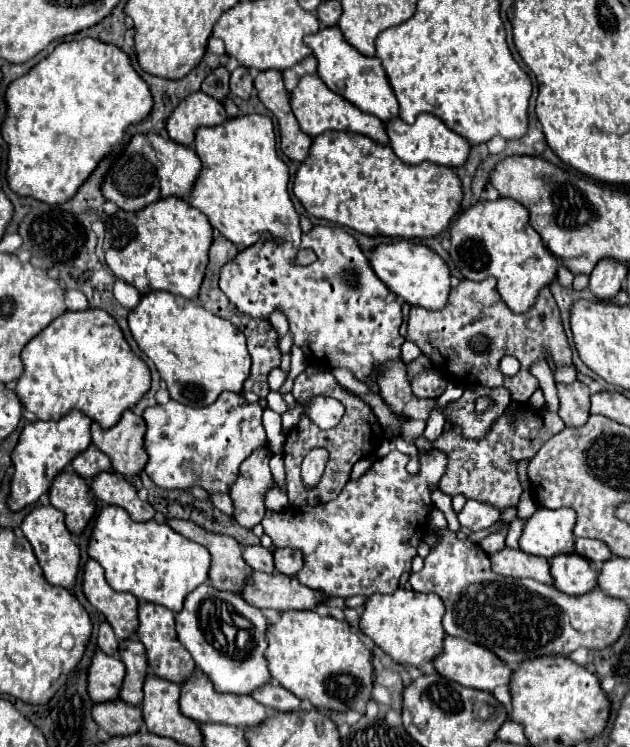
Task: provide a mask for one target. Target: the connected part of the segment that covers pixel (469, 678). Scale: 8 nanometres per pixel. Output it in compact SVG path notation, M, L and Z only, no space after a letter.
M454 636L444 638L444 652L432 664L448 680L454 680L466 688L476 688L486 692L492 692L498 686L510 686L510 678L512 678L512 668L502 664L502 660L492 652L488 652L488 648L480 648L470 640L454 638Z

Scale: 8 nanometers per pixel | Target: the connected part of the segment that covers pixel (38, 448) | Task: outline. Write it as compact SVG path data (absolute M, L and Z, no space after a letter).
M72 410L58 422L32 422L26 424L20 442L12 452L12 462L14 462L14 476L12 476L12 500L10 508L22 510L24 506L36 502L42 494L46 494L54 482L54 478L72 462L74 456L84 452L92 440L90 440L90 424L92 420L78 412Z

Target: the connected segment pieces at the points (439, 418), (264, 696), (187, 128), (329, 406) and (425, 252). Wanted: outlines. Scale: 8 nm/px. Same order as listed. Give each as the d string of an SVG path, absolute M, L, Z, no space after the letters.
M432 412L430 414L430 420L428 420L428 424L426 424L426 430L424 430L424 438L428 440L428 442L434 442L440 434L442 434L442 430L444 430L444 416L442 416L442 412Z
M272 680L270 686L252 692L252 696L254 700L258 700L260 704L264 704L274 712L296 712L302 706L302 700L296 698L292 692L288 692L284 686L280 686L276 680Z
M194 92L192 96L184 98L178 104L178 108L172 112L172 116L168 118L166 130L174 142L182 146L192 146L196 128L218 126L218 124L224 124L226 120L228 120L228 114L218 100L206 96L204 92Z
M312 396L312 400L308 400L308 408L304 408L304 412L308 412L308 418L318 428L328 430L340 422L340 418L344 414L344 406L336 398Z
M400 240L400 242L394 242L394 244L380 244L378 248L374 248L370 264L372 264L376 276L396 296L400 296L408 304L422 306L422 308L428 308L428 310L440 310L448 302L448 296L450 296L450 290L452 290L450 268L436 252L432 252L424 244L416 246L410 240Z

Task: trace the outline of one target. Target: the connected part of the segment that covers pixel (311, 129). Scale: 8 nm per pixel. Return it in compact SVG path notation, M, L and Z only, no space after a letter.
M304 76L304 80L300 80L296 90L290 94L290 102L292 102L292 110L300 122L302 132L306 132L312 138L320 136L326 130L342 130L342 132L350 130L356 134L364 134L364 136L376 140L378 144L388 144L386 126L376 116L356 110L352 102L344 100L340 94L336 94L328 86L324 86L320 76Z

